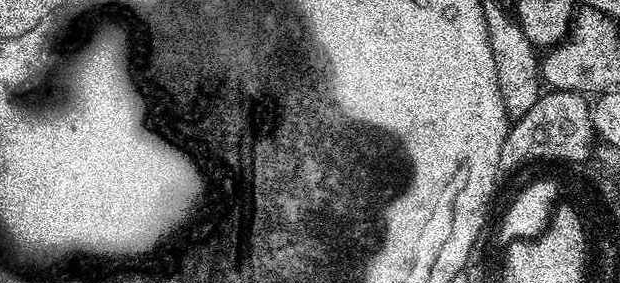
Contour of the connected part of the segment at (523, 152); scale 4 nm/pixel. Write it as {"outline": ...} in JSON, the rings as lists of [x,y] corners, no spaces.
{"outline":[[[576,91],[544,92],[530,112],[516,120],[509,128],[500,150],[500,165],[504,172],[513,171],[533,159],[552,159],[559,163],[562,157],[585,159],[587,149],[595,143],[592,112],[588,100]]]}

